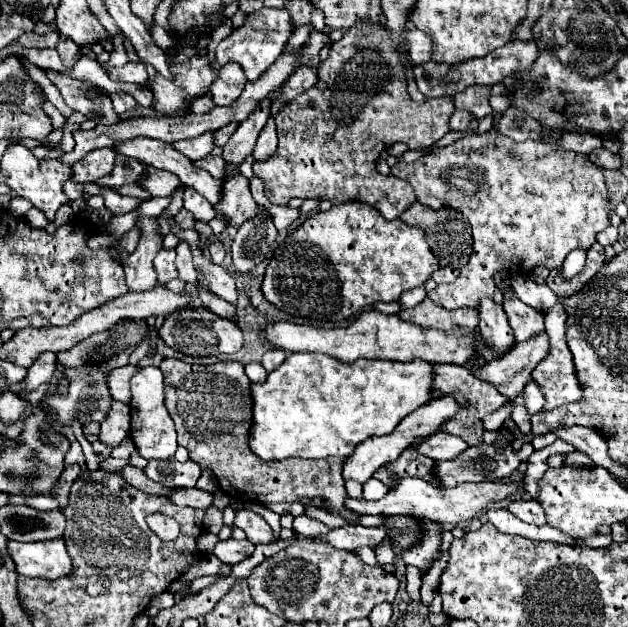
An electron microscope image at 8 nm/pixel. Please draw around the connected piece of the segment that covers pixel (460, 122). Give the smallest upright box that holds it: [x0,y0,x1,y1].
[449,110,475,132]

